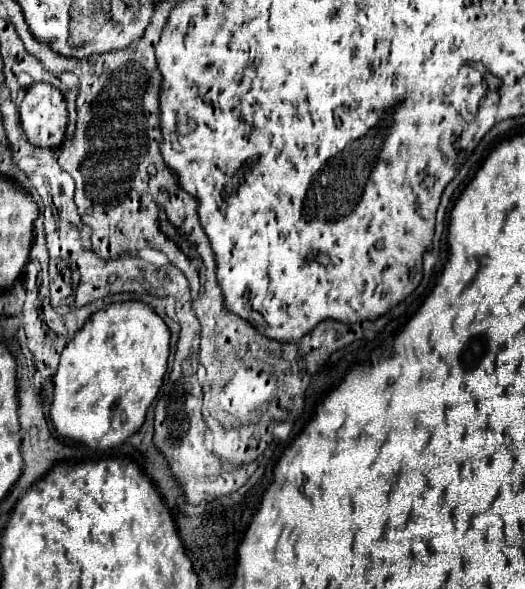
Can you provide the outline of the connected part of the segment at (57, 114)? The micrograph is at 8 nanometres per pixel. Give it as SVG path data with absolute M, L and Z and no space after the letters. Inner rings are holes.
M34 83L20 105L20 121L28 141L40 149L58 149L66 137L68 107L60 89Z

